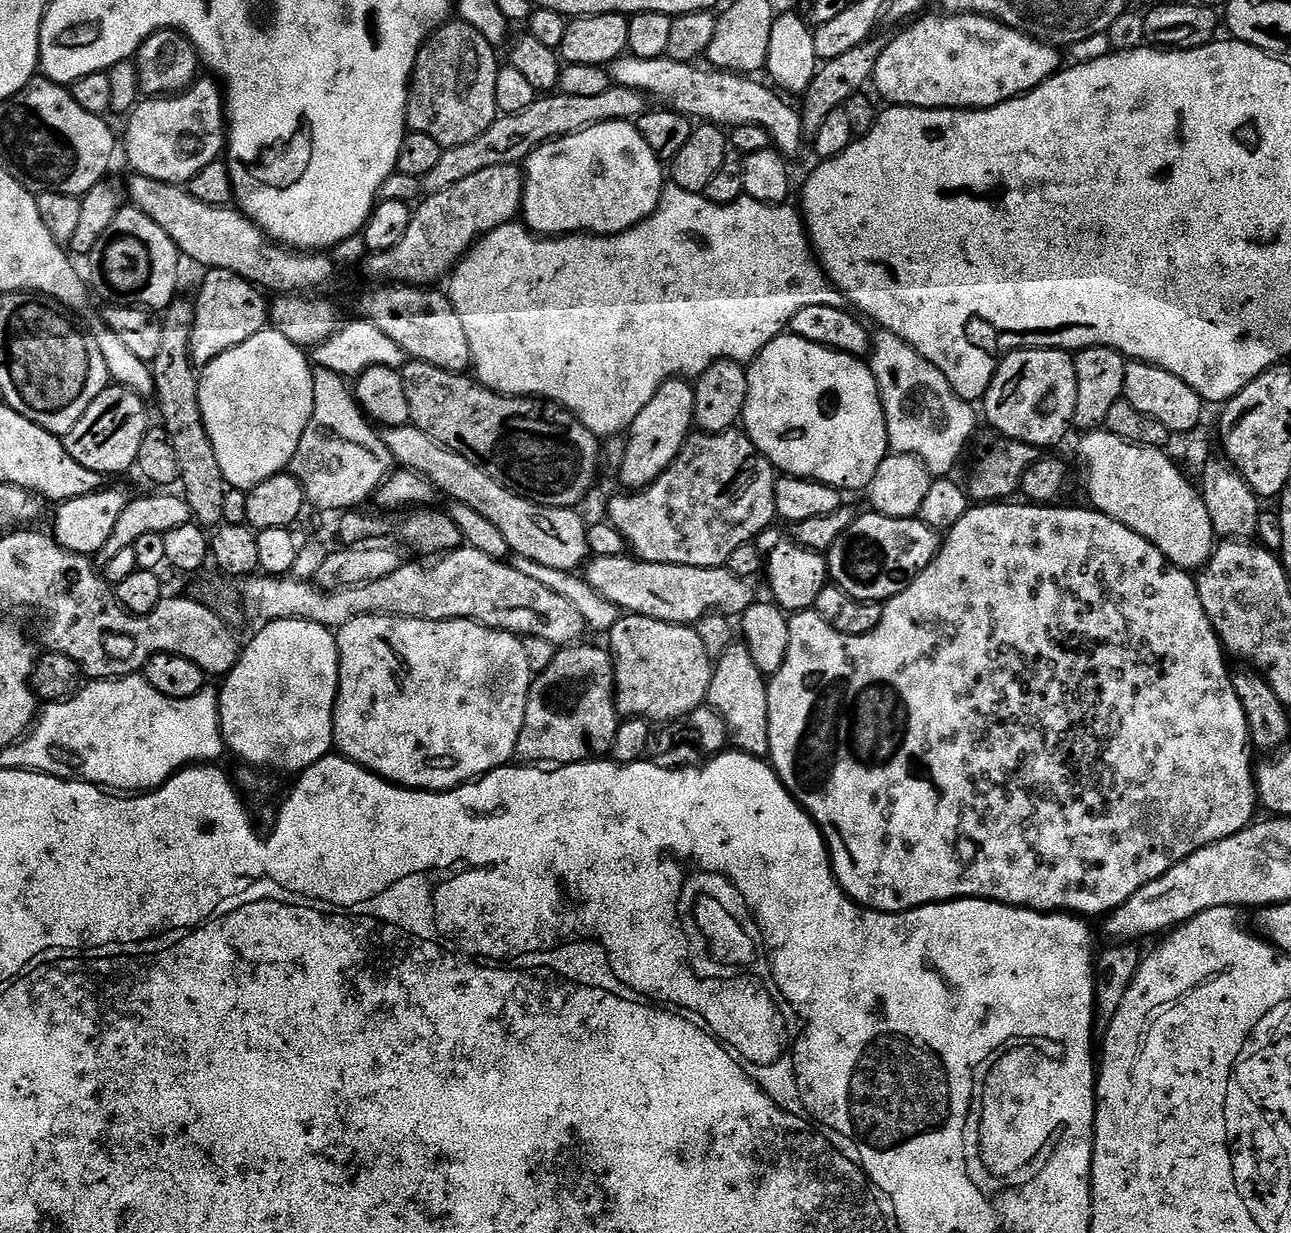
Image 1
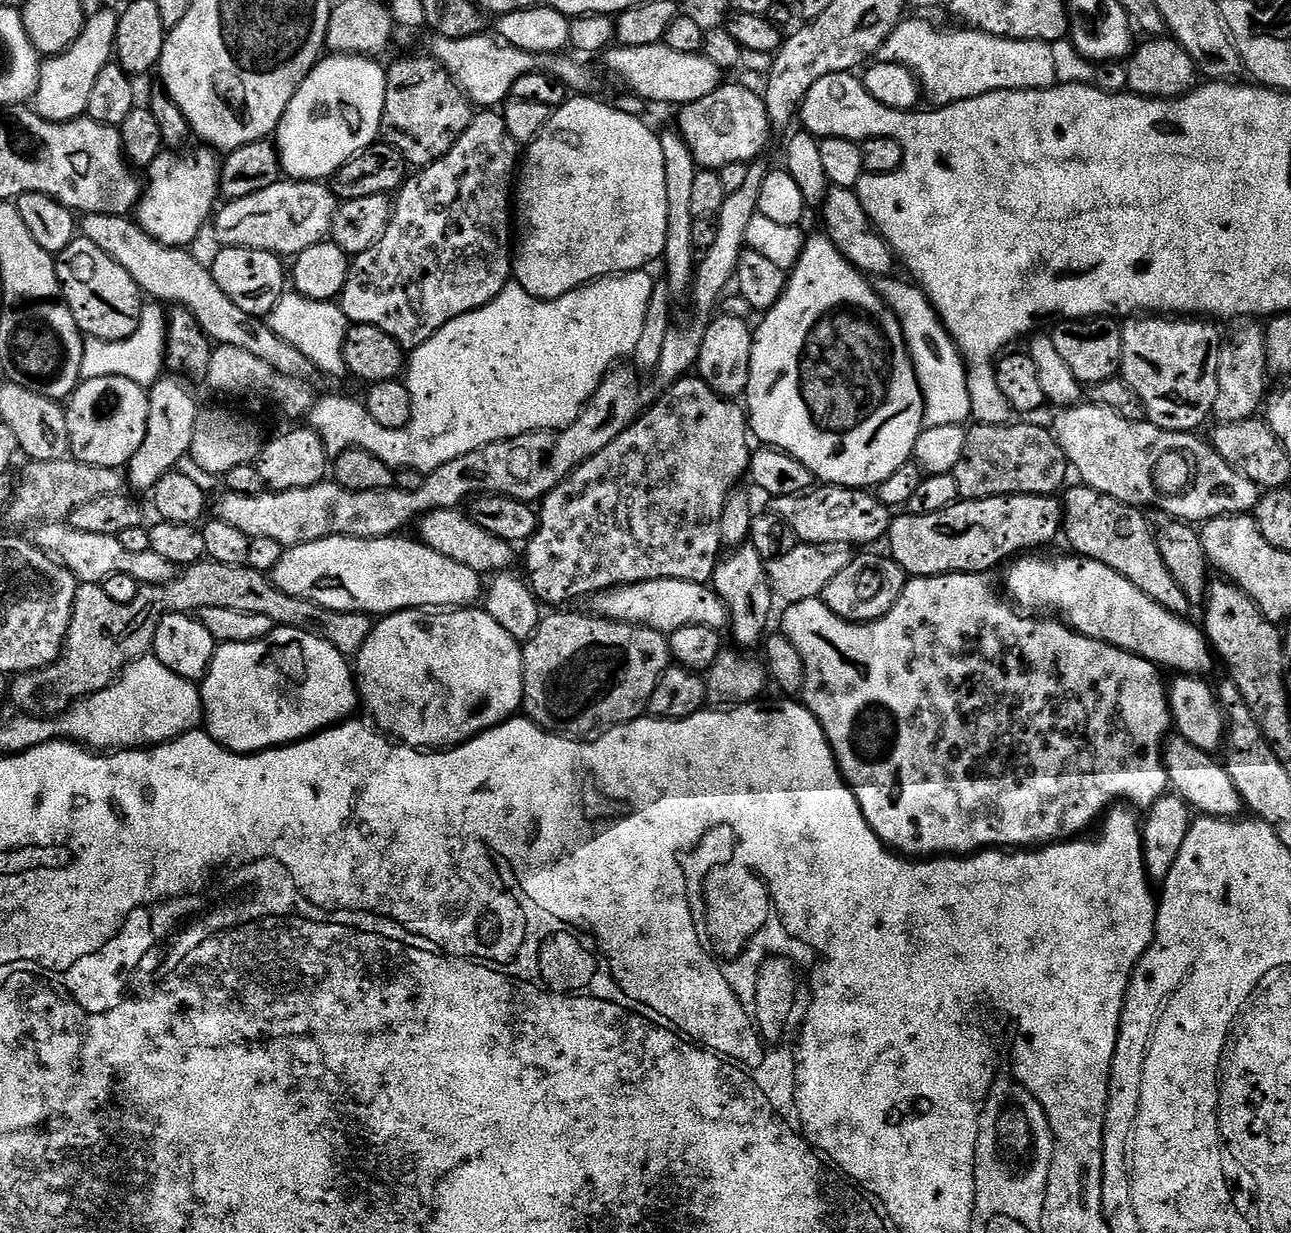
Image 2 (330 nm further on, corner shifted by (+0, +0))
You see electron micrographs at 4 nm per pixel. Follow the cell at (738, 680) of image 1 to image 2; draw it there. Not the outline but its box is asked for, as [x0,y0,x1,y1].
[710,546,774,650]

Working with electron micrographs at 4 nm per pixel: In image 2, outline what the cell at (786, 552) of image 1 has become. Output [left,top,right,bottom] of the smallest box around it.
[770,486,894,546]

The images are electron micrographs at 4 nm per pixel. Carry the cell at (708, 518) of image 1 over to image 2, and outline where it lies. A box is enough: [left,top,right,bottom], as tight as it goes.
[522,374,750,606]

